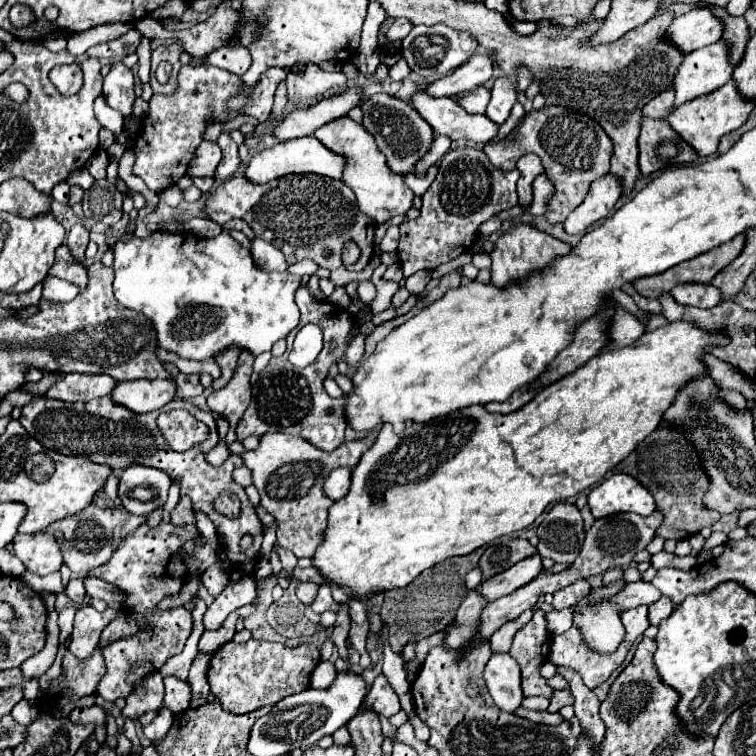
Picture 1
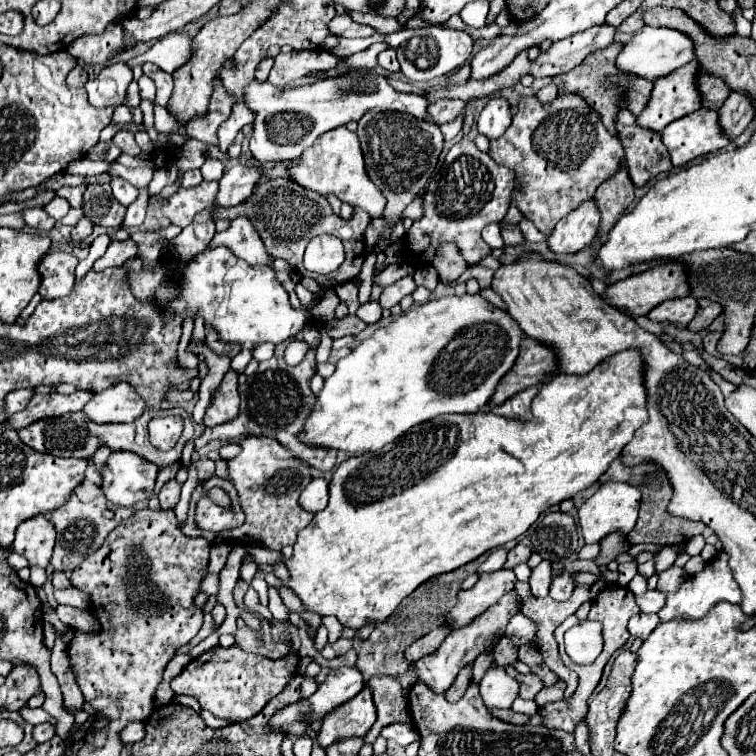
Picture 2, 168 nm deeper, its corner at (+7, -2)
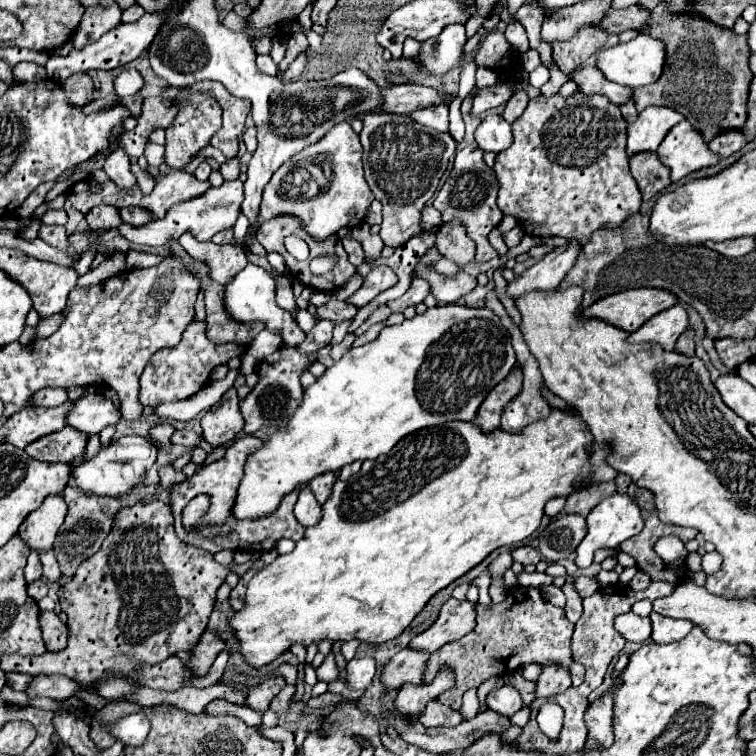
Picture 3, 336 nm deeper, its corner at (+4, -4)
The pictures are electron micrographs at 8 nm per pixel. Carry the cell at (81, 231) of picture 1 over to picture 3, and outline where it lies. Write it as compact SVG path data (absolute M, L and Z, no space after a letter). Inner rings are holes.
M95 206L89 214L85 214L89 230L107 230L107 228L117 228L121 224L119 208L115 206Z

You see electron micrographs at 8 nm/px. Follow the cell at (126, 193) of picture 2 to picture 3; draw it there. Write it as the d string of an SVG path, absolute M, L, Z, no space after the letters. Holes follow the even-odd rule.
M117 148L113 156L105 160L103 170L121 188L131 188L135 184L135 176L129 170L129 156L121 148Z

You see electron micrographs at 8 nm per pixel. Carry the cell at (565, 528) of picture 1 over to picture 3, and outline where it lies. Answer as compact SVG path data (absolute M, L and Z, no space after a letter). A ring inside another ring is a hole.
M567 514L553 520L537 540L537 550L543 554L545 560L557 562L561 558L573 556L575 548L587 534L585 518L579 514Z

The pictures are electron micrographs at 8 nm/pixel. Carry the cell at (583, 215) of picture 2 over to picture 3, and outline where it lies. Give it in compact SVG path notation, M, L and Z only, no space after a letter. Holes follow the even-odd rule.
M571 240L569 246L559 246L553 252L549 252L545 258L541 258L535 266L525 270L521 276L517 276L513 282L507 284L507 296L517 300L531 290L551 292L555 290L569 268L573 266L573 260L577 258L581 250L581 244L577 240Z

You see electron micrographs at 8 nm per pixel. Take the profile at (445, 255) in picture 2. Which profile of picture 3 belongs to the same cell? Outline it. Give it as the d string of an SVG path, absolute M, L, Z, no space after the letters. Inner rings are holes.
M451 220L437 228L437 250L441 250L441 256L453 260L459 266L465 266L475 258L475 242L467 236L467 230L461 220Z

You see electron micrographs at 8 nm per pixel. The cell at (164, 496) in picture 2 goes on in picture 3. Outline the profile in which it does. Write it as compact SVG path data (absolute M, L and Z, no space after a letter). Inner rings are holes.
M161 466L161 468L159 468L159 478L161 478L161 486L163 486L165 490L169 490L173 484L185 480L187 476L185 476L181 470L175 470L173 466Z

